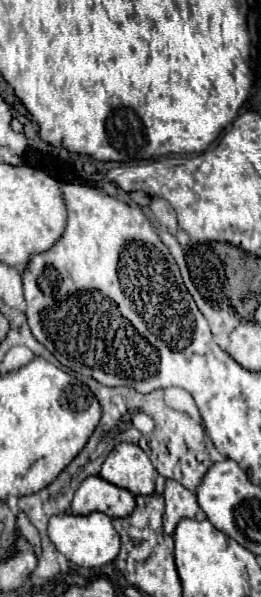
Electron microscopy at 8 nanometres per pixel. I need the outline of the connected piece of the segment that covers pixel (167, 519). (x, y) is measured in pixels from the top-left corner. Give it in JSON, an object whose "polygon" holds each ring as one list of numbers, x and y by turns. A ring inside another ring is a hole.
{"polygon":[[166,480,164,488,164,498,166,498,166,512,164,512,164,532,174,534,176,524,182,518,196,518,198,514,198,502,196,494,186,490,182,484,174,480]]}

